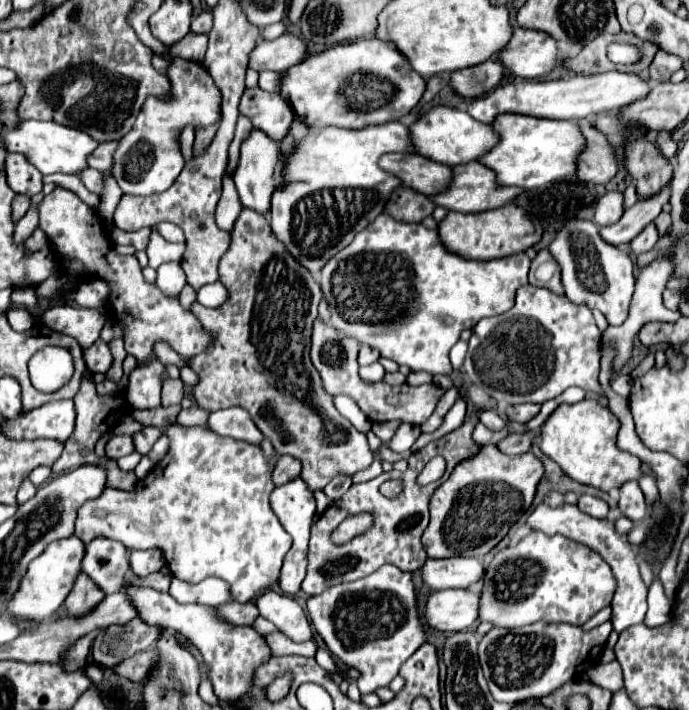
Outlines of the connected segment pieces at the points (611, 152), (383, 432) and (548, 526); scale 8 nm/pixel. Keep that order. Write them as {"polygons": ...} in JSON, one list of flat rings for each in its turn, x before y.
{"polygons":[[[586,118,578,120,578,124,588,142,578,158,578,178,592,184,608,184,620,170,618,148,614,148,602,132,592,128]],[[382,422,382,424,372,424,372,432,382,438,384,442,390,442,392,434,396,432,396,428,400,426,400,422]],[[540,504,528,518,528,524,534,530,542,530,546,534,562,534,570,540,582,542,586,546,590,546,594,552,598,552,612,568,616,580,618,580,618,588,612,600,612,626,616,632,626,630,628,626,640,624,644,620,646,614,646,594,648,588,640,578,640,570,638,570,638,548,634,544,630,544,626,538,622,538,614,526,614,520,610,518,590,518,586,514,582,514,576,506,564,504,564,506,548,506,548,504]]]}

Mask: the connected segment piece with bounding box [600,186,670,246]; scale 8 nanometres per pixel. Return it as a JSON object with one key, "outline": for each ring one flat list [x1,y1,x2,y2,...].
{"outline":[[670,186,662,188,660,194,648,198,648,200,638,200,632,208,628,208,624,212,620,222,600,228,600,236,608,244,614,244,614,246,622,246,622,244,632,242,640,234,640,230,660,214,662,206,668,202,668,196,670,196]]}

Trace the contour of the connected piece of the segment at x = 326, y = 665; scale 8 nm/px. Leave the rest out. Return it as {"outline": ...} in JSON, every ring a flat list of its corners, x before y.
{"outline":[[320,648,320,650,316,652,316,662,318,662,326,672,330,672,330,674,340,674,340,668,338,668,336,660,332,658,332,654,330,654,326,648]]}

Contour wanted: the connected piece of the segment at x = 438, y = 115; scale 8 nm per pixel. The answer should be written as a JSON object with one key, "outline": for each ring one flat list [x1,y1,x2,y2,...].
{"outline":[[436,106,424,116,420,116,420,120,410,126,410,134,416,146,416,154,422,154,436,162,446,162,448,166,480,160,482,154,488,154,492,146,500,142,500,136,496,134,496,130,492,130,492,124,478,122,470,118,468,112,448,106]]}

